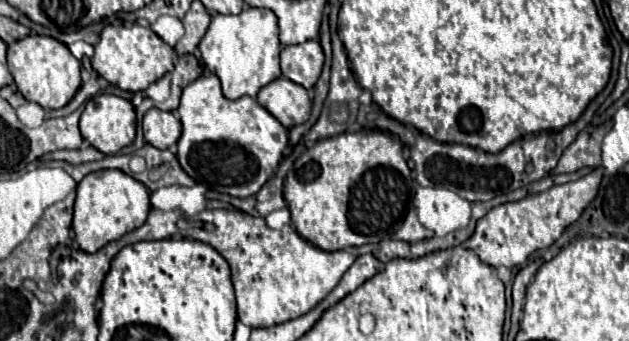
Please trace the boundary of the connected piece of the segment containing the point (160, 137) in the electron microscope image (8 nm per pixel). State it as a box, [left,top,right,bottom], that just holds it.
[142,107,180,149]

